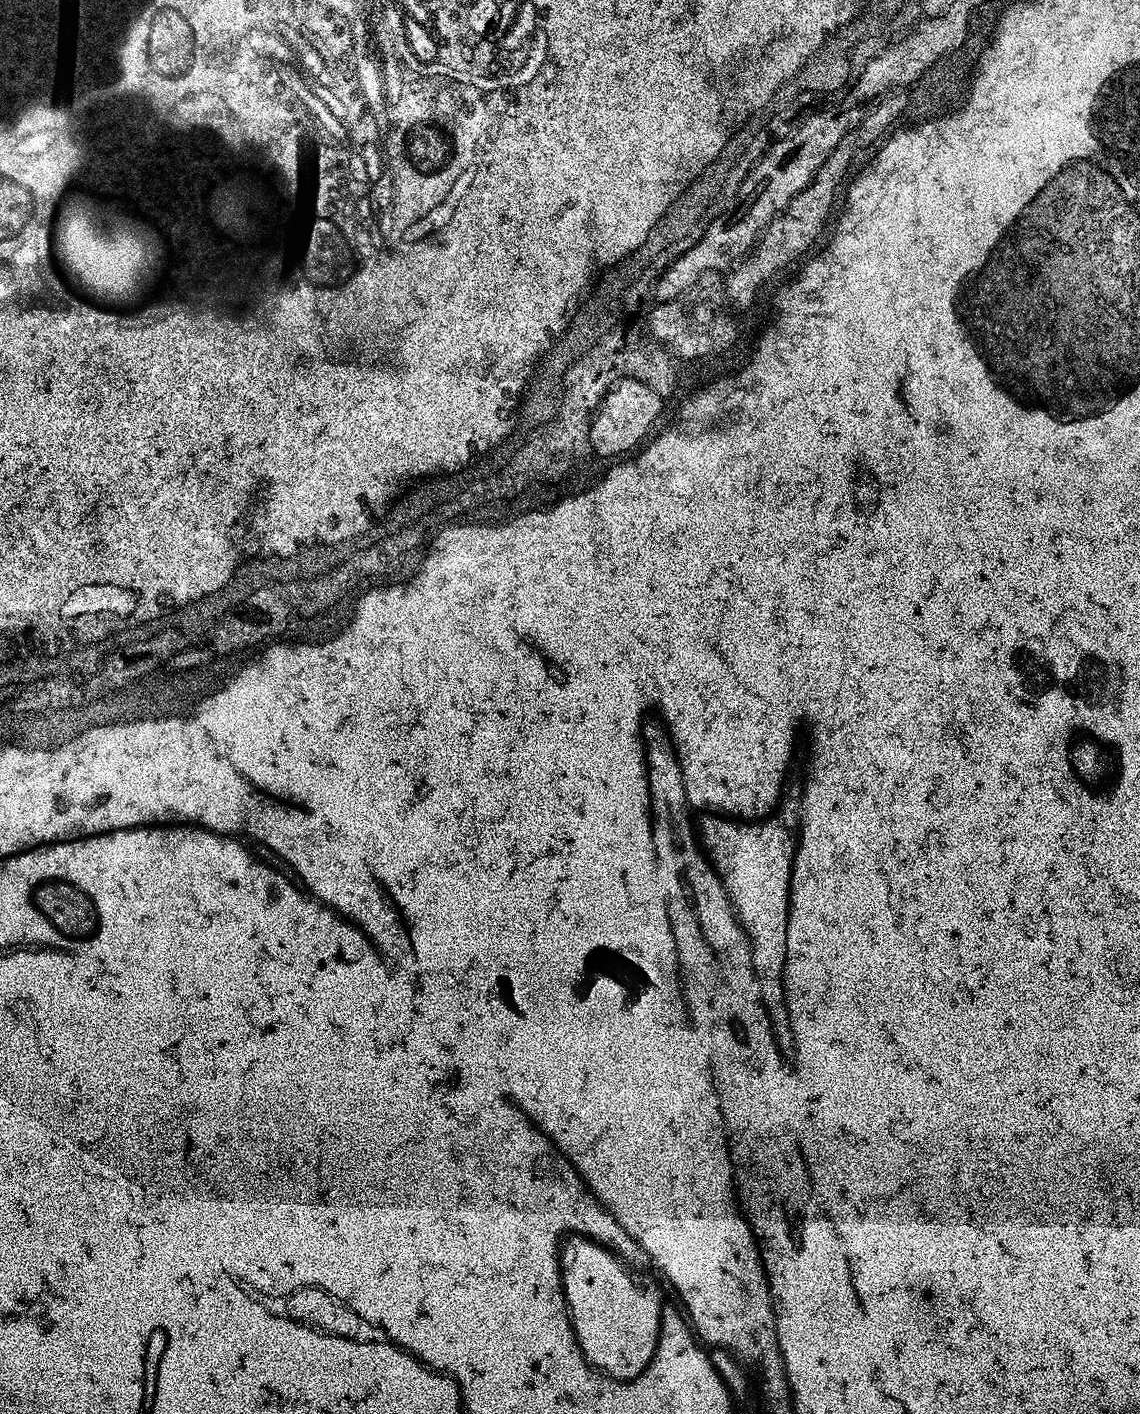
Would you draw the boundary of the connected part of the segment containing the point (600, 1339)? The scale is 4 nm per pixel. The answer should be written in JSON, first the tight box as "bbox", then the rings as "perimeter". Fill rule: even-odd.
{"bbox":[558,1235,660,1380],"perimeter":[[[569,1235],[560,1245],[558,1253],[560,1257],[560,1291],[564,1294],[564,1307],[568,1309],[568,1320],[572,1324],[572,1332],[576,1335],[576,1344],[580,1347],[580,1353],[584,1355],[584,1361],[595,1368],[597,1372],[602,1372],[606,1376],[611,1376],[614,1380],[632,1380],[646,1368],[652,1360],[653,1353],[656,1352],[656,1339],[660,1332],[660,1292],[652,1284],[643,1284],[638,1277],[632,1276],[632,1272],[619,1260],[617,1253],[611,1248],[606,1248],[602,1244],[595,1244],[593,1240],[586,1236]]]}

